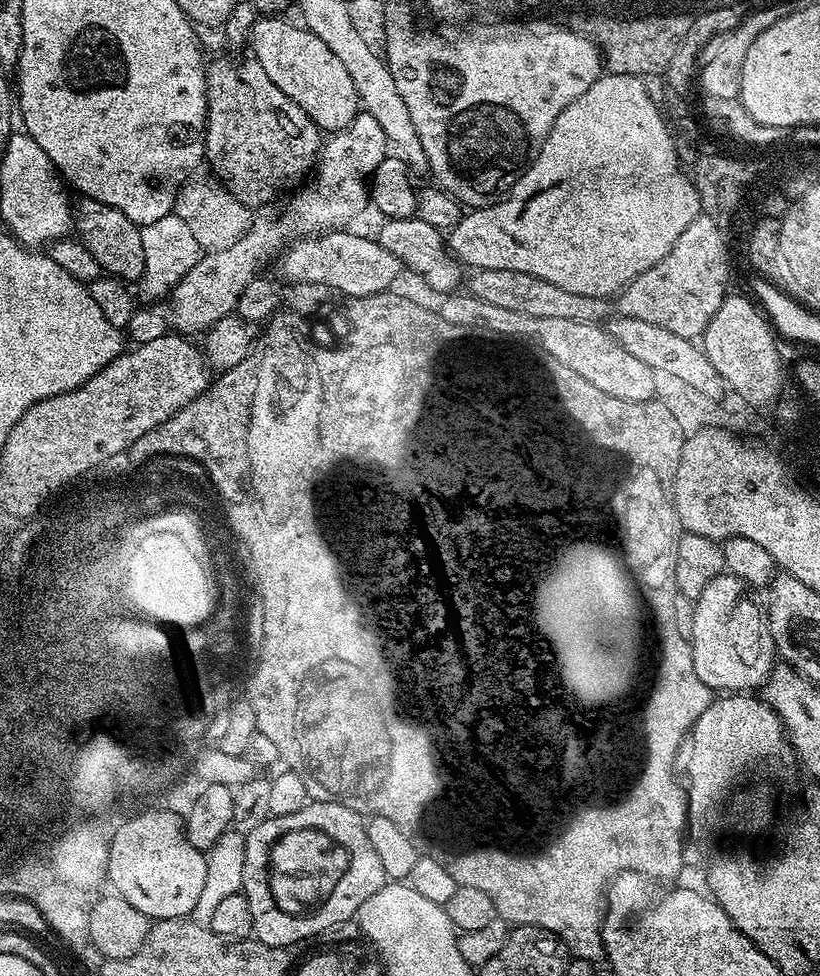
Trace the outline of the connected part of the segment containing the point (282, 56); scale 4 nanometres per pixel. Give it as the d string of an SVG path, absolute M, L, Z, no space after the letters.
M276 14L257 19L250 33L251 55L266 70L270 82L286 94L325 133L343 132L356 117L358 101L354 81L339 58L314 34L299 23L279 20Z

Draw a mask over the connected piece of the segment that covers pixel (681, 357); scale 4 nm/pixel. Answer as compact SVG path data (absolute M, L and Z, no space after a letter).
M614 316L614 319L607 322L606 329L624 350L646 365L649 371L654 368L667 371L702 393L716 398L720 398L726 389L718 370L711 365L703 349L695 341L682 338L681 335L673 334L670 330L663 330L660 326L653 326L650 322L643 322L641 319L629 316Z

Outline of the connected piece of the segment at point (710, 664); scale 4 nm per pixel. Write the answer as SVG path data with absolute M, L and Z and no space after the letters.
M721 574L708 583L695 601L694 634L690 641L694 674L698 674L708 688L721 688L719 691L724 694L744 694L759 689L771 675L777 655L761 605L759 608L748 593L749 589L738 577Z

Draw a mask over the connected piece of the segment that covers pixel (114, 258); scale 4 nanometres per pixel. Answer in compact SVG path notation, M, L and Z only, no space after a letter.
M83 197L79 202L74 210L73 227L89 254L101 267L100 270L128 284L139 281L145 269L141 227L130 222L122 211L107 206L106 203L88 197Z

